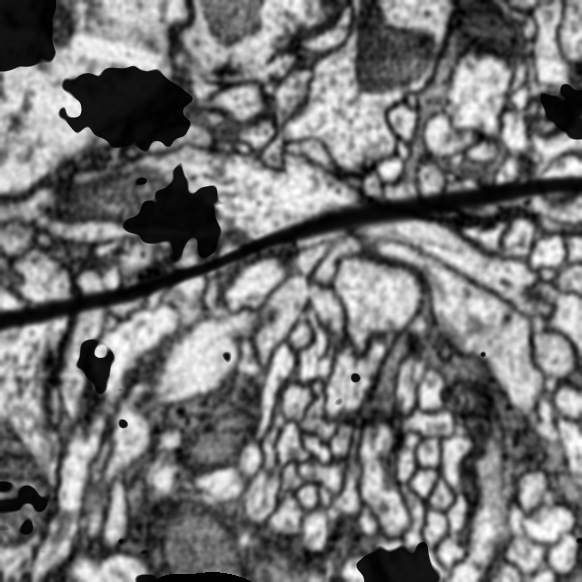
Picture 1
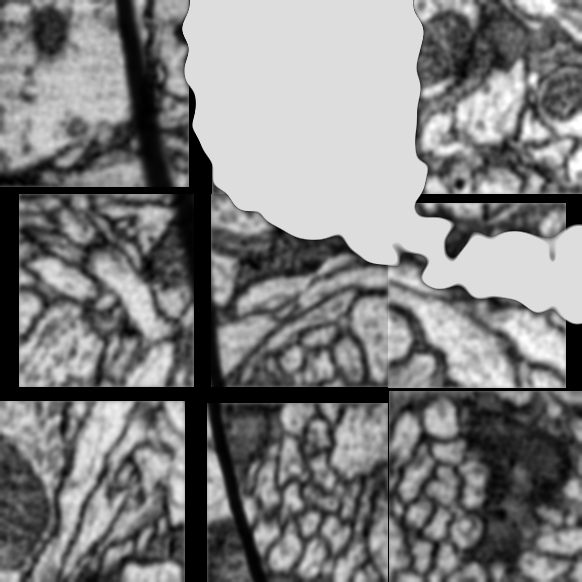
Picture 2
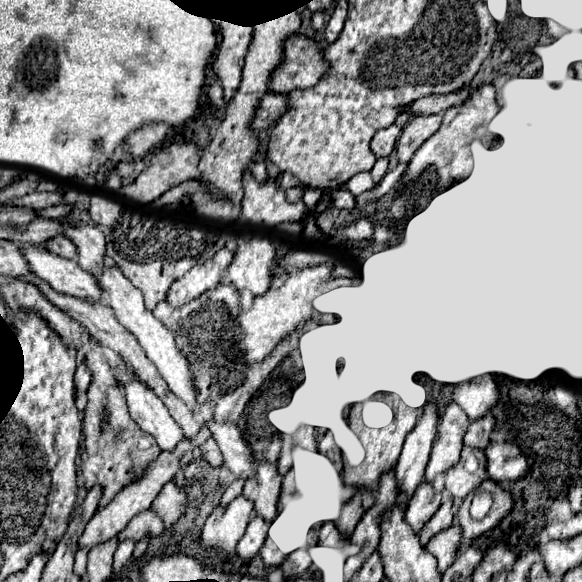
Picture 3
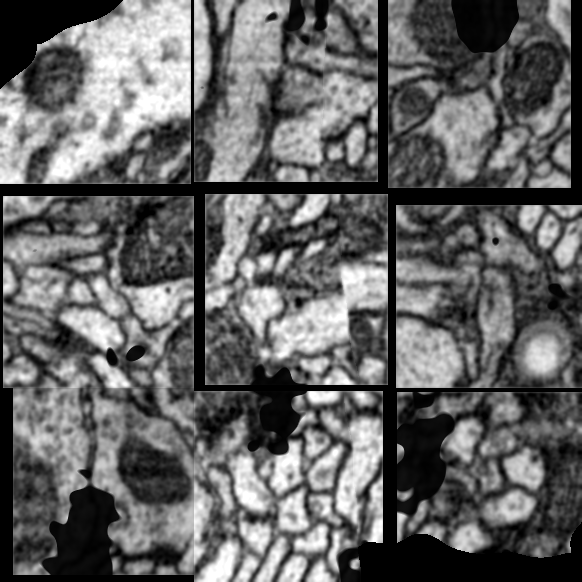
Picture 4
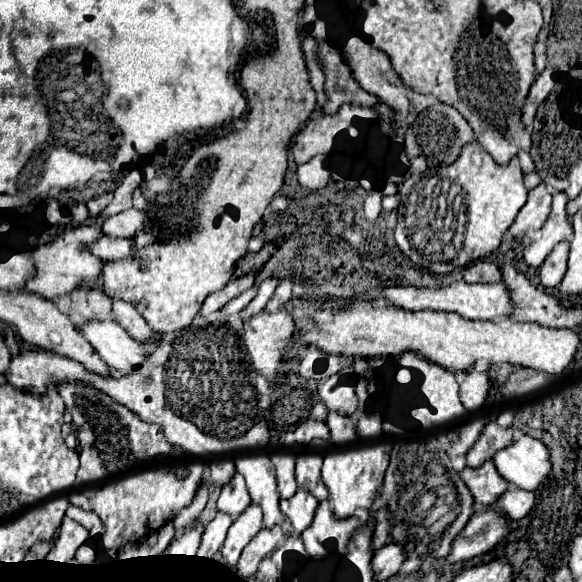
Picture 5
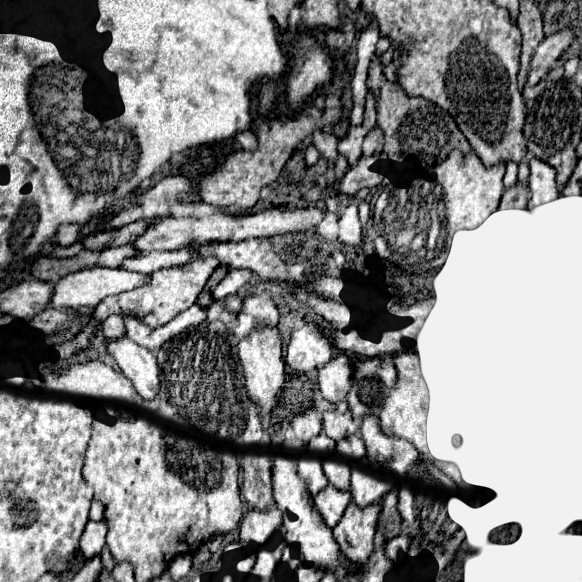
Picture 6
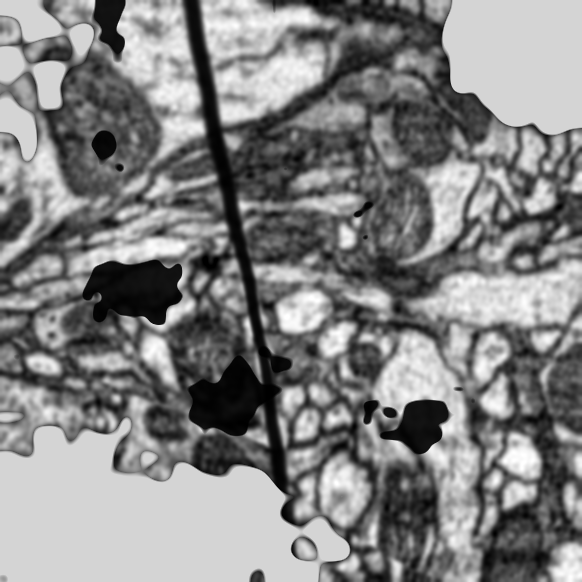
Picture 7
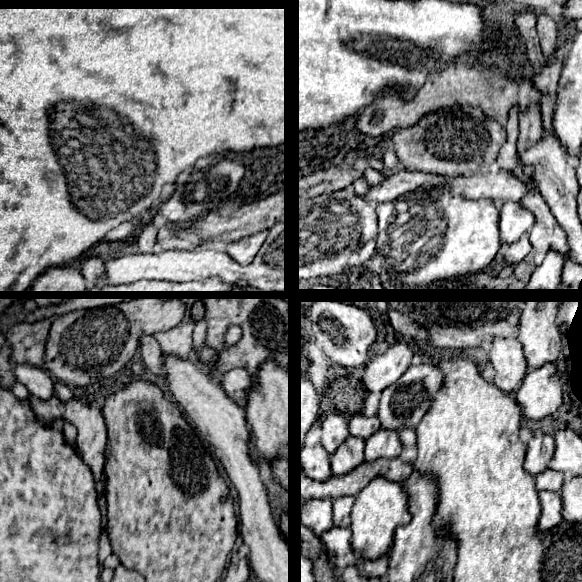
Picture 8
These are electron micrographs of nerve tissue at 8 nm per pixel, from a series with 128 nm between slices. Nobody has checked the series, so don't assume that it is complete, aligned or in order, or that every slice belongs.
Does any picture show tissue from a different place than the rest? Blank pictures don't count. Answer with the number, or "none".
none

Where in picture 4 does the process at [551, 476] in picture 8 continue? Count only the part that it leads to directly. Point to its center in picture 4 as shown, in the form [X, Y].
[491, 482]

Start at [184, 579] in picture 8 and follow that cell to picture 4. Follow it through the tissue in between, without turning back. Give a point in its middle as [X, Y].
[141, 462]

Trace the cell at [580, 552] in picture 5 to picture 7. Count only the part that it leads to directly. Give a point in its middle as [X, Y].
[572, 565]

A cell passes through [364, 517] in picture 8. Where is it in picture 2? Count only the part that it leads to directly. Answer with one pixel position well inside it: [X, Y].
[365, 438]

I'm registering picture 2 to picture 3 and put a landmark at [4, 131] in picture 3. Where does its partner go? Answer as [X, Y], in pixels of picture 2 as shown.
[19, 116]

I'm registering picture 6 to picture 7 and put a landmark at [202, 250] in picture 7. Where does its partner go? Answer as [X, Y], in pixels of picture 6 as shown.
[202, 276]

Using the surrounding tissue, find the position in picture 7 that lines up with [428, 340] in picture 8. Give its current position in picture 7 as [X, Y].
[394, 312]

